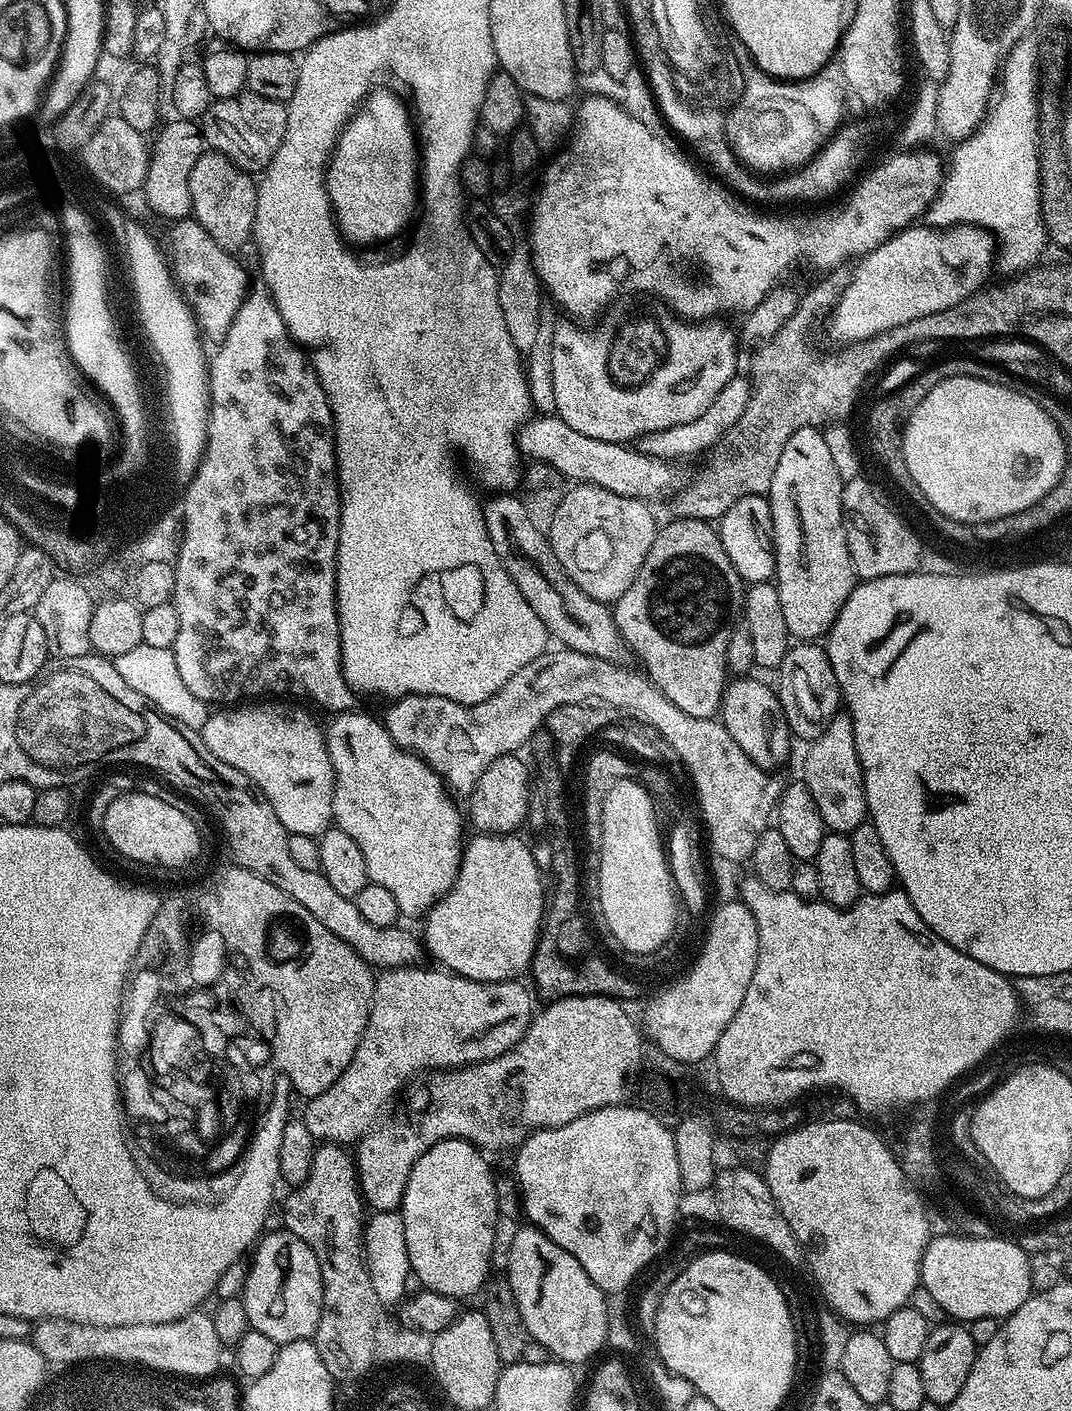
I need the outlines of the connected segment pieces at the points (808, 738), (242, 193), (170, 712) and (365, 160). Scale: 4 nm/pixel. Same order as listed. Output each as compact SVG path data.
M816 642L793 643L789 647L786 658L780 663L778 675L780 675L780 684L778 683L780 705L784 708L784 716L788 719L788 726L793 737L797 741L805 740L805 742L811 742L816 740L827 730L828 723L842 708L838 678L834 674L834 666L830 666L830 658L827 651Z
M206 150L200 155L198 162L194 162L194 170L190 170L192 216L202 226L202 230L206 230L206 234L210 234L210 238L214 238L214 242L218 242L218 246L222 246L222 250L233 254L239 253L239 248L247 240L249 243L253 239L256 226L257 187L257 181L249 173L242 171L238 165L230 162L230 158L226 158L220 152Z
M139 644L127 654L115 657L118 674L130 685L130 690L138 690L155 708L169 720L186 727L201 729L208 721L210 708L205 701L200 700L190 690L186 690L186 682L182 682L182 674L178 674L176 653L173 649L157 650L155 646Z
M373 87L372 91L360 101L359 108L353 111L351 118L336 137L336 149L328 161L328 167L324 173L324 185L328 191L328 203L330 211L335 219L339 235L343 236L349 245L356 244L384 244L387 240L392 240L408 223L411 225L412 211L418 208L418 137L414 131L414 120L410 115L410 108L404 104L388 88Z

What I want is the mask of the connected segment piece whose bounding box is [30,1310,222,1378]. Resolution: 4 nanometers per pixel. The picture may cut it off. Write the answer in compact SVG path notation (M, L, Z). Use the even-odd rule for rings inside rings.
M204 1310L191 1312L188 1316L178 1318L174 1322L162 1322L161 1324L135 1324L134 1326L94 1326L93 1324L59 1324L56 1320L42 1320L33 1327L31 1334L32 1345L38 1351L46 1352L56 1360L80 1359L83 1352L88 1356L112 1356L127 1357L129 1360L145 1360L150 1364L160 1365L166 1368L176 1368L186 1372L192 1377L211 1377L217 1371L220 1364L220 1352L222 1345L219 1342L217 1331L214 1330L213 1317ZM80 1340L88 1340L80 1346Z

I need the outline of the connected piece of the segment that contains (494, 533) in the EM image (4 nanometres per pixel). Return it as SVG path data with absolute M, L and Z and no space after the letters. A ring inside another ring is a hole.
M500 494L482 506L482 522L497 559L518 586L520 595L552 635L560 632L560 644L603 660L623 661L626 645L616 625L613 609L605 601L590 598L562 570L545 531L534 522L525 504L510 494Z

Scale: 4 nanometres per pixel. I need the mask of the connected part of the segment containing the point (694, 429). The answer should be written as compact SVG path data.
M737 374L730 382L726 382L726 386L720 391L718 398L714 398L714 402L710 402L710 406L706 406L706 411L698 418L694 418L694 422L686 422L682 426L672 426L670 430L654 430L650 434L641 436L638 441L639 451L659 460L684 462L687 456L696 456L699 452L706 451L705 453L707 453L709 450L715 449L727 436L729 430L735 428L738 418L742 418L752 397L753 383L751 379L745 377L743 380L742 376Z

